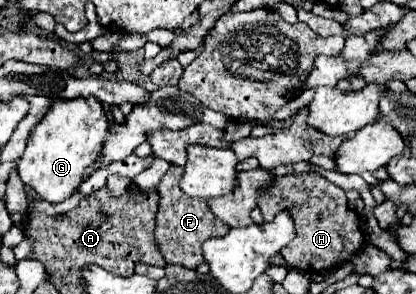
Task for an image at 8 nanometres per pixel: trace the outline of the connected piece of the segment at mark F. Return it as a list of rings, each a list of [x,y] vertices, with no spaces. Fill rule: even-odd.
[[[170,166],[170,170],[164,174],[164,178],[158,184],[160,194],[160,208],[156,216],[156,246],[160,254],[164,256],[166,264],[180,264],[184,268],[198,268],[204,262],[202,256],[202,244],[210,238],[226,236],[230,226],[226,222],[218,220],[212,212],[206,200],[202,198],[190,198],[180,188],[182,180],[182,166]]]

